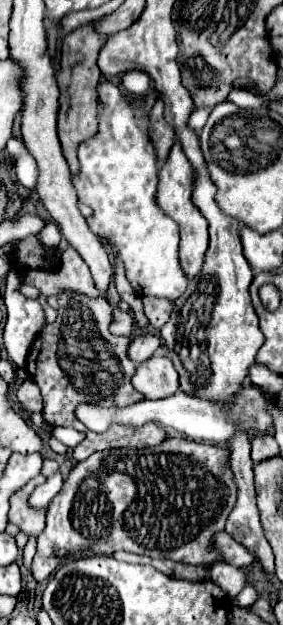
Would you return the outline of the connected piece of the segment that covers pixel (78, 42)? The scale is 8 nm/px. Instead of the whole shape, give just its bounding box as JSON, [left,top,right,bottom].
[55,22,107,172]

